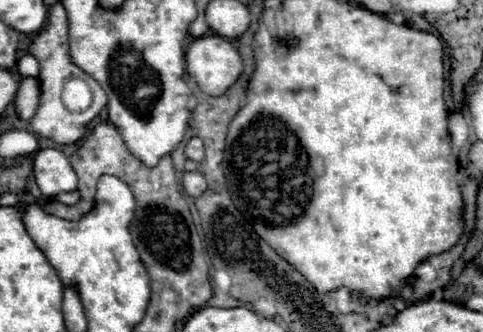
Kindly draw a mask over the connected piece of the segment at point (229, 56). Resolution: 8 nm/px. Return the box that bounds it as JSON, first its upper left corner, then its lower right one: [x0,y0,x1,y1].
[185,36,243,96]

